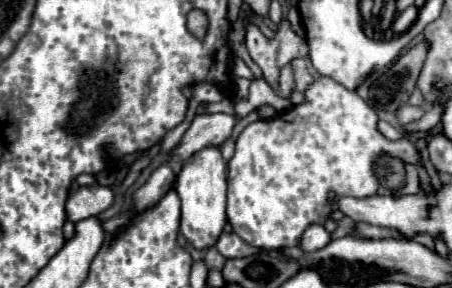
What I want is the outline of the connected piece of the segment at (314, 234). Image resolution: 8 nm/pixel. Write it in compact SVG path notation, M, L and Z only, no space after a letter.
M309 224L309 228L305 228L305 232L301 234L299 248L305 252L315 252L315 250L325 248L329 242L331 242L331 238L321 224Z

